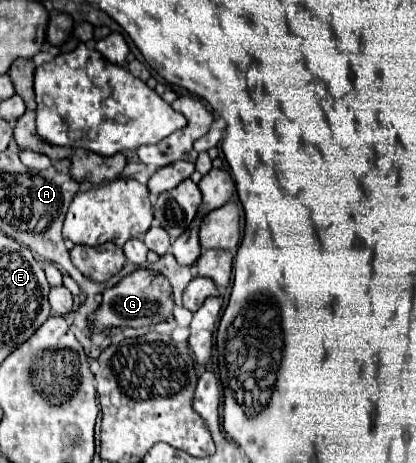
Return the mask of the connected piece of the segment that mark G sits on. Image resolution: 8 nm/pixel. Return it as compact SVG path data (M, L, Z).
M137 269L131 275L123 277L115 287L105 289L103 301L95 313L95 325L99 329L107 327L147 327L163 323L173 315L173 289L169 279L151 269Z

